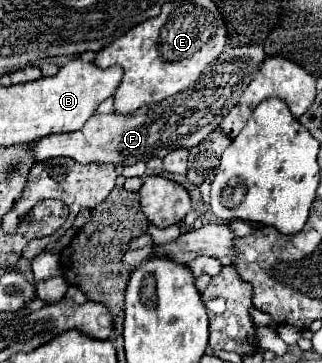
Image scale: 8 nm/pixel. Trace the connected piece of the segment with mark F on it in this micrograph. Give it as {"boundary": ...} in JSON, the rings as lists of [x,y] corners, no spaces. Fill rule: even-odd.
{"boundary":[[[262,45],[228,47],[220,53],[218,61],[212,61],[204,69],[190,89],[160,103],[146,105],[132,115],[94,115],[80,131],[42,137],[32,147],[32,159],[40,163],[54,157],[70,157],[80,165],[134,165],[154,157],[164,159],[170,149],[192,149],[218,129],[222,117],[240,101],[264,57],[266,53]]]}

